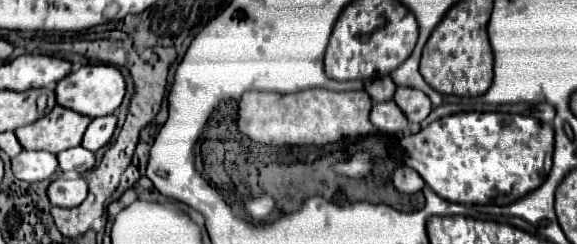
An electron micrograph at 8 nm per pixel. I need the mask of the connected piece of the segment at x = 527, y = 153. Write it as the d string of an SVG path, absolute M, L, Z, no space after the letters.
M462 112L402 138L404 160L444 200L458 204L512 204L544 184L552 168L554 130L530 116Z

